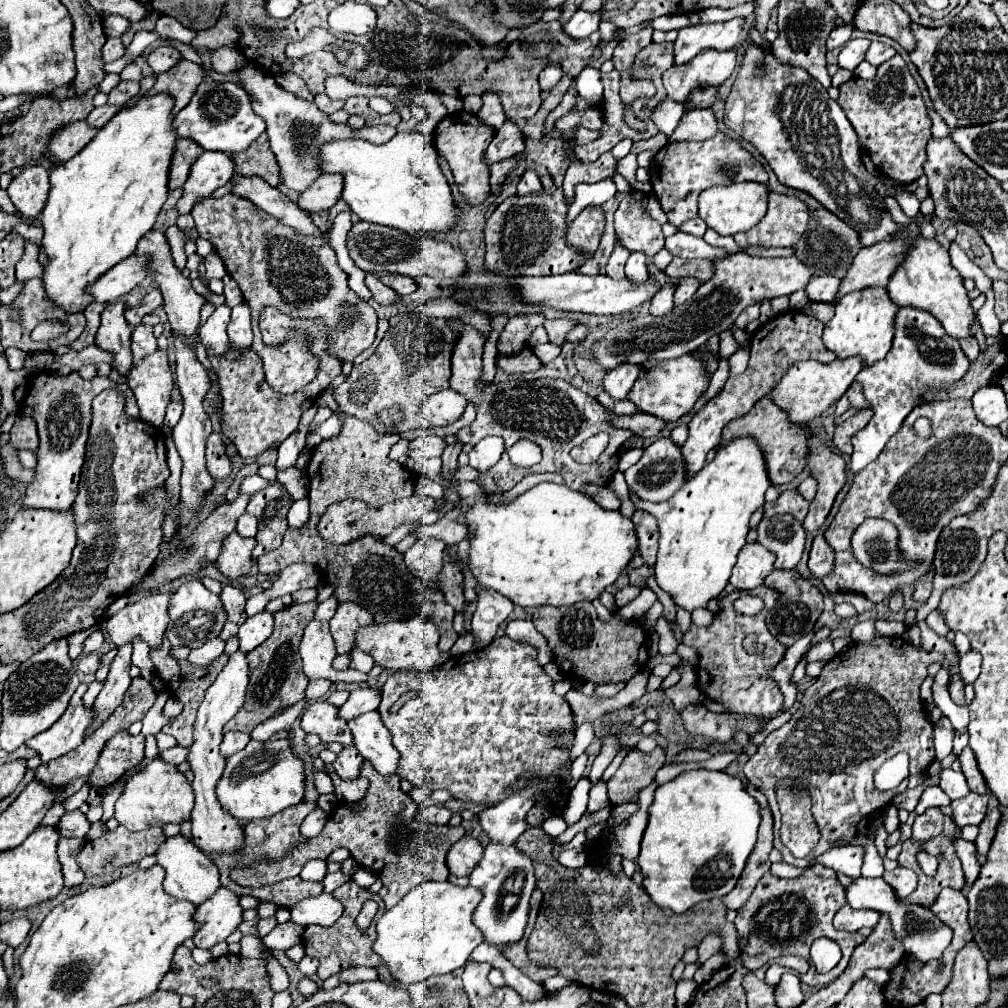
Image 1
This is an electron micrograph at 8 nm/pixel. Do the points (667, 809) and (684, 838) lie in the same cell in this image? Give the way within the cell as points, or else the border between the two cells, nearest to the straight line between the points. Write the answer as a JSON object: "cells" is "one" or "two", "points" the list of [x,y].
{"cells":"one","points":[[674,824]]}

